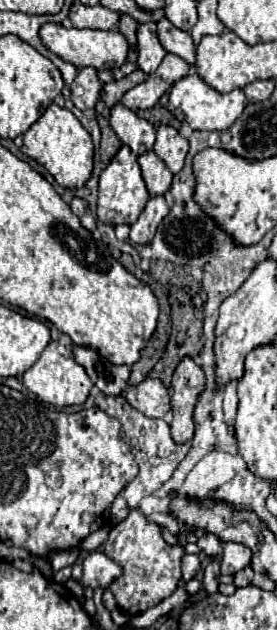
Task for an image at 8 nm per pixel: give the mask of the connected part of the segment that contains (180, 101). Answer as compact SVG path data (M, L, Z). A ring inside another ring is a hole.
M190 72L188 76L180 78L168 96L168 110L180 120L188 122L194 130L228 130L236 118L242 114L246 106L246 98L242 90L232 90L230 94L220 94L214 88L210 88L196 72Z

